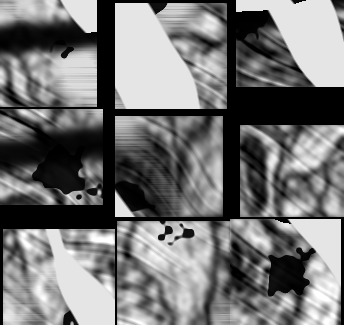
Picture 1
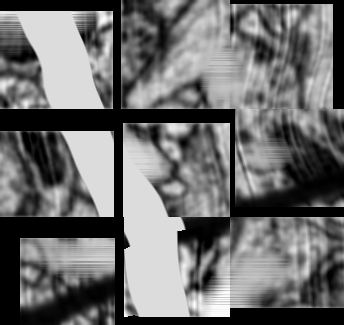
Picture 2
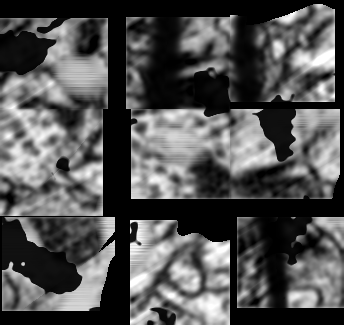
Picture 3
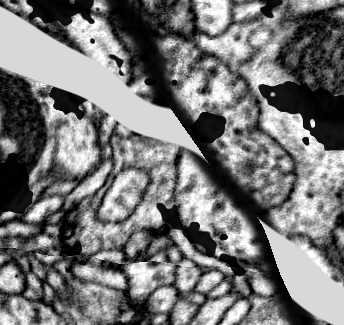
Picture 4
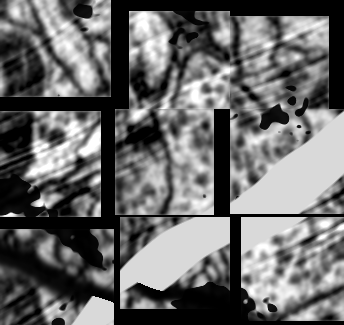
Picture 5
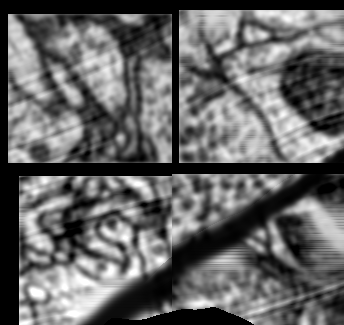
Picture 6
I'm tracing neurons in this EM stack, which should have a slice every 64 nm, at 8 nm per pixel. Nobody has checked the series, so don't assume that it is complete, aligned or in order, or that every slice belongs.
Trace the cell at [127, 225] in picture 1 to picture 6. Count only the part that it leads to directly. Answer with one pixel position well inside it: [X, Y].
[252, 35]

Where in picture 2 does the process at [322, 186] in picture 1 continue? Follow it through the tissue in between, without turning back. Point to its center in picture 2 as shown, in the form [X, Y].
[173, 150]

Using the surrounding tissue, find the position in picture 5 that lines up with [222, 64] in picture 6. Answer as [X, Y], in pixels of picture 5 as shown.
[251, 81]

